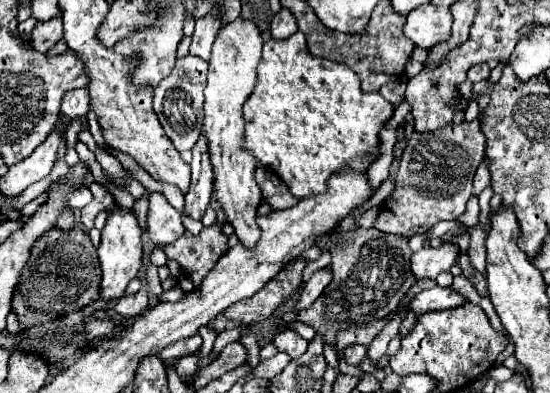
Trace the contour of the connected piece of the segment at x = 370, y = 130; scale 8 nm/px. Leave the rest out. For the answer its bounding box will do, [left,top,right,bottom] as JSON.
[244,30,394,198]

